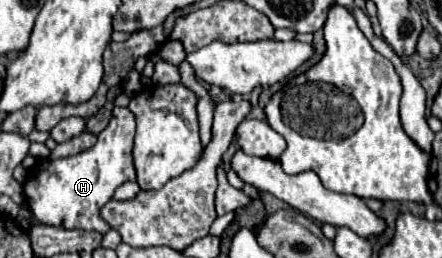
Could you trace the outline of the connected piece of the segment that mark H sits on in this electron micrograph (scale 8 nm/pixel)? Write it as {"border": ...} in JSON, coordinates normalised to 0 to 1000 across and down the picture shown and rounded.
{"border":[[[258,415],[244,492],[222,523],[213,570],[149,616],[104,616],[63,655],[54,702],[54,771],[77,841],[118,880],[190,888],[240,903],[249,880],[226,841],[226,810],[253,771],[262,725],[285,702],[308,702],[299,562],[308,469],[294,422]]]}

